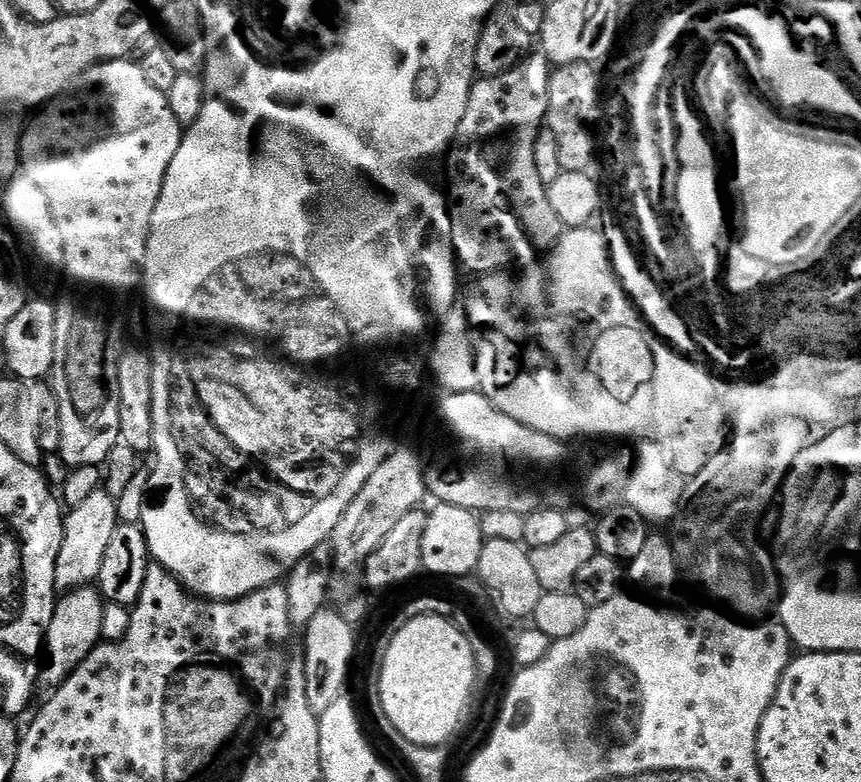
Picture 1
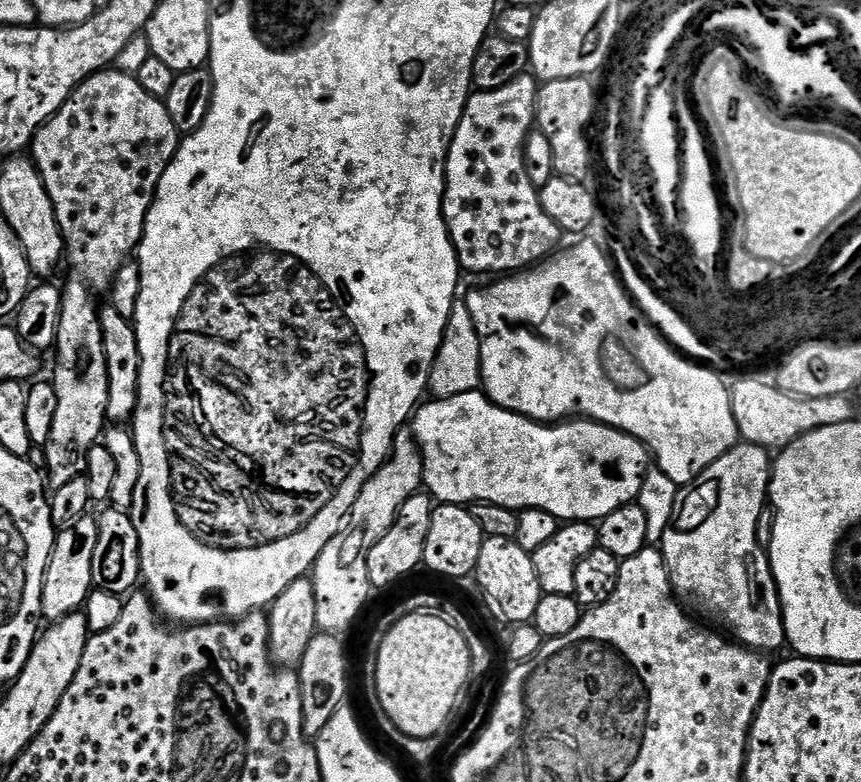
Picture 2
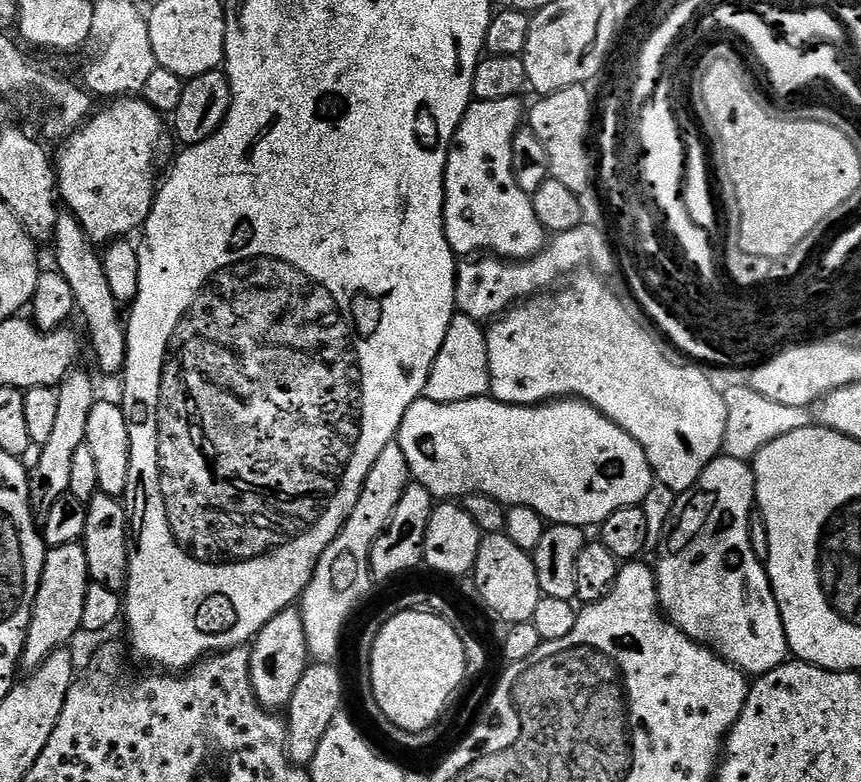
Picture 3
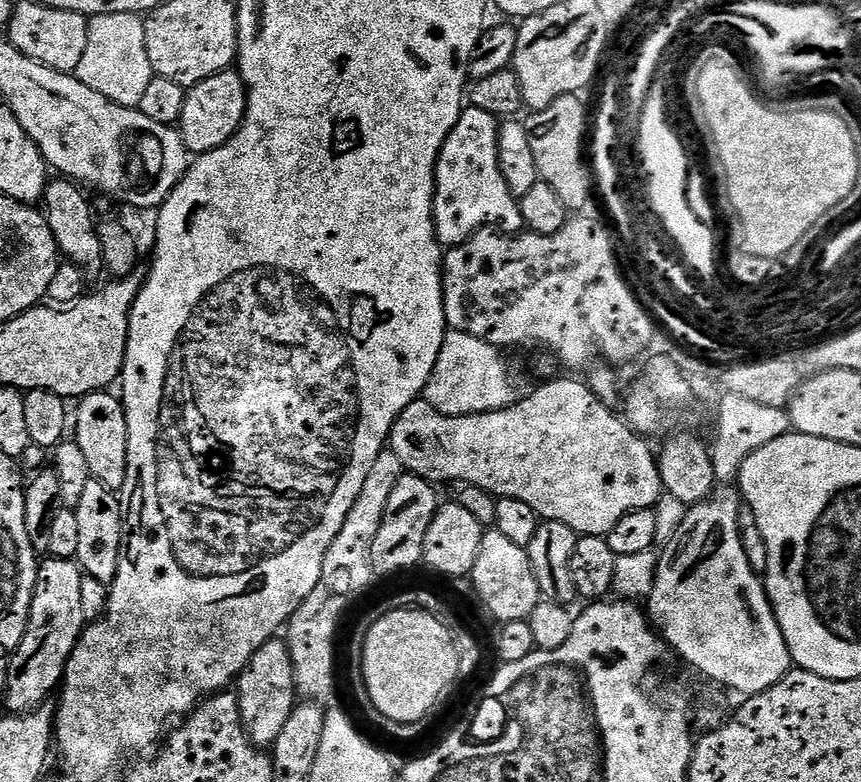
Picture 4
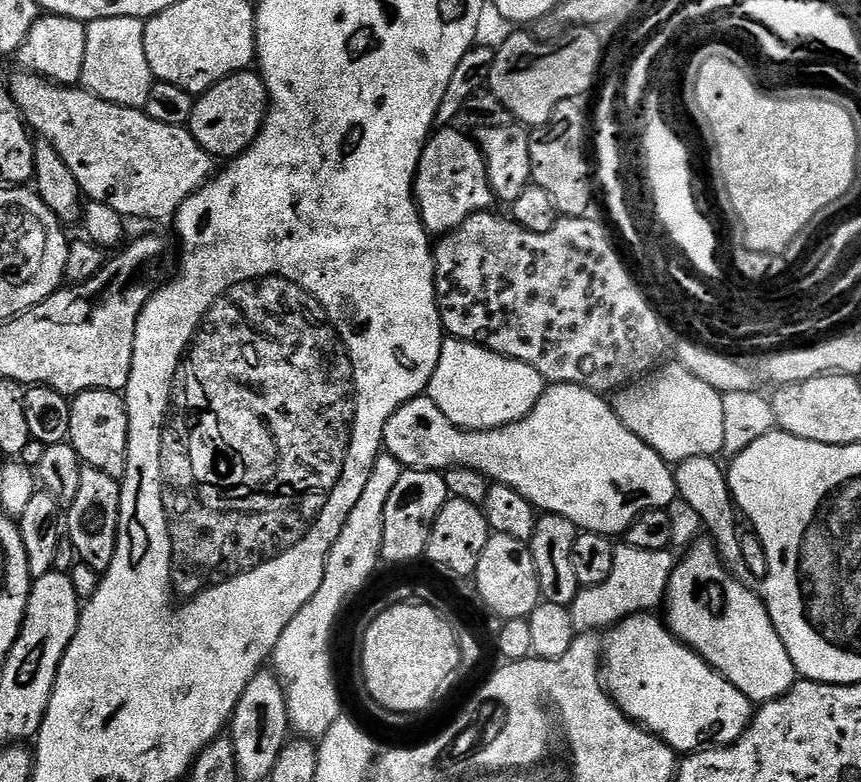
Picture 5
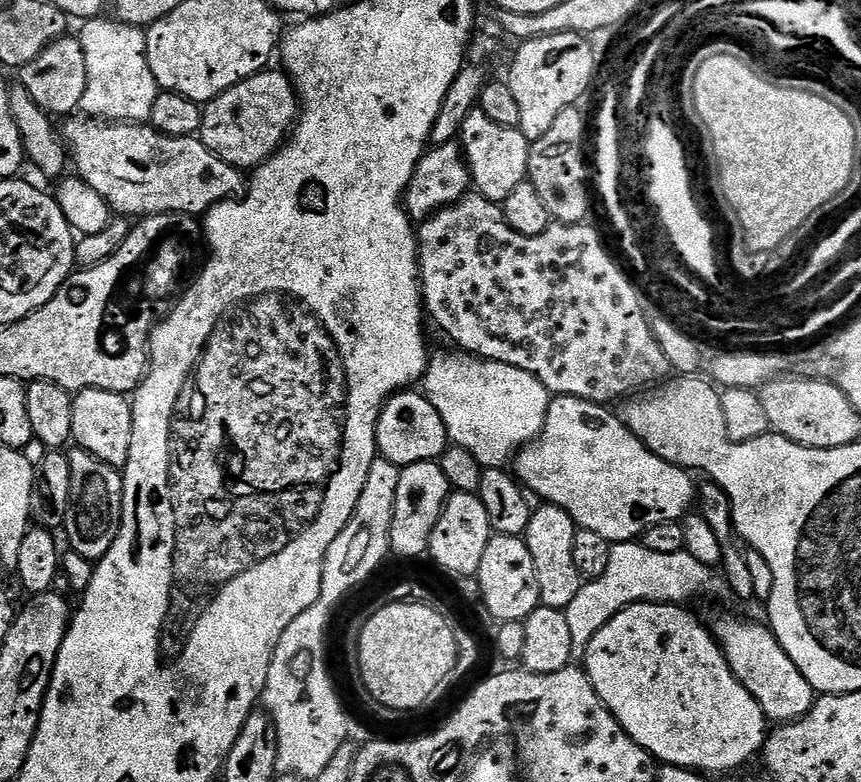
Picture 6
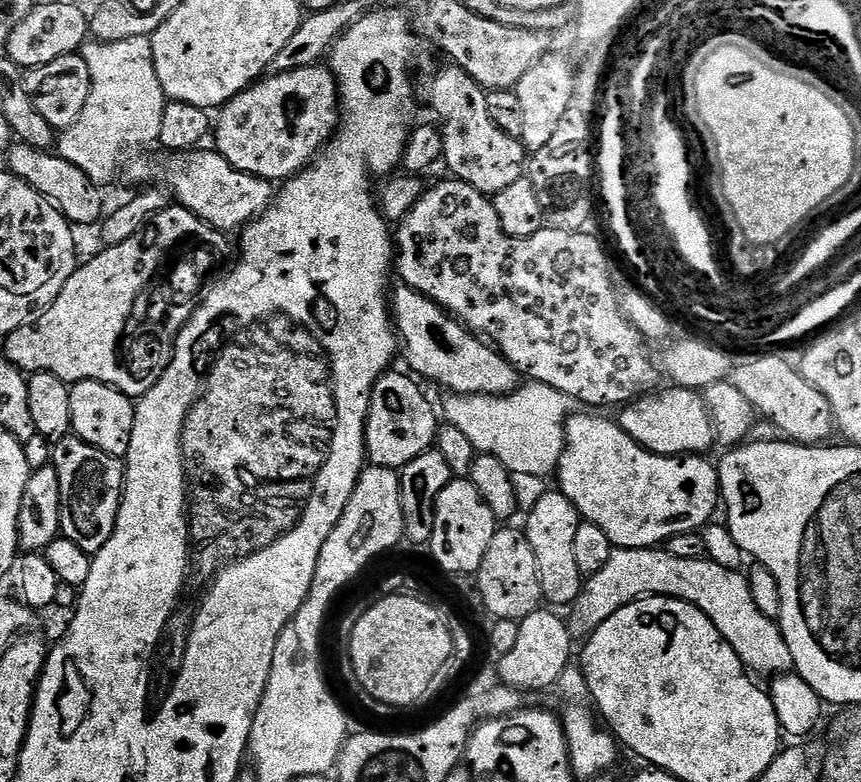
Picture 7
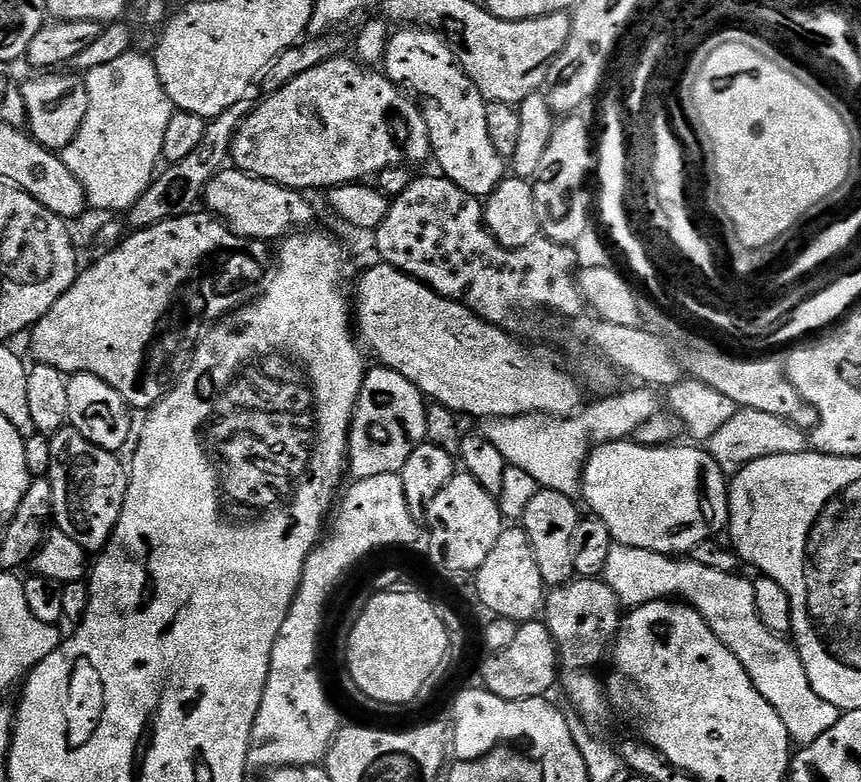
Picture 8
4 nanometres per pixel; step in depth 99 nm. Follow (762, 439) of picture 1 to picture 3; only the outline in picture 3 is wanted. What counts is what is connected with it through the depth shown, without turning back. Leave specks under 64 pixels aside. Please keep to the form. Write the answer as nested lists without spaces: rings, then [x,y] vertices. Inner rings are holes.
[[[727,454],[717,456],[708,463],[693,488],[677,495],[654,563],[656,593],[663,615],[691,640],[711,648],[726,663],[752,678],[765,676],[790,656],[778,602],[768,581],[768,569],[761,557],[754,554],[748,537],[755,508],[756,476],[752,464]]]

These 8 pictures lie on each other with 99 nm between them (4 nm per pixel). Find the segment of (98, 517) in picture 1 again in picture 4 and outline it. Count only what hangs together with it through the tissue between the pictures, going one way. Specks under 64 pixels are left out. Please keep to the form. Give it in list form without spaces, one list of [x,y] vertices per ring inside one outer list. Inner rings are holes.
[[[57,556],[44,559],[39,561],[36,570],[36,585],[24,637],[8,662],[6,699],[7,711],[12,714],[34,712],[49,699],[48,694],[63,681],[68,660],[86,627],[82,614],[84,573],[79,563]]]

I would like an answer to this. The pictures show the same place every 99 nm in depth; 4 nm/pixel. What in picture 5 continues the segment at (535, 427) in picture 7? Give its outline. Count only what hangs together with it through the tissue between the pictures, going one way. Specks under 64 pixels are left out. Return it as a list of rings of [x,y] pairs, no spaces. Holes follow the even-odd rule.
[[[448,338],[438,354],[438,366],[434,366],[426,395],[454,426],[468,432],[485,432],[526,418],[545,387],[546,381],[534,366],[491,352],[481,344]]]

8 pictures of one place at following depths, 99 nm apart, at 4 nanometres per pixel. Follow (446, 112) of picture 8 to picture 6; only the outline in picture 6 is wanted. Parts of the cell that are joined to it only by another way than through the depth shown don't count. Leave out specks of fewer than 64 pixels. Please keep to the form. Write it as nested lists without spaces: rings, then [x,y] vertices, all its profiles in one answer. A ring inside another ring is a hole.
[[[477,106],[464,119],[458,140],[464,149],[468,173],[472,176],[471,187],[490,202],[503,205],[504,200],[510,198],[510,193],[527,181],[532,145],[519,127],[498,126],[498,122],[486,118]]]

